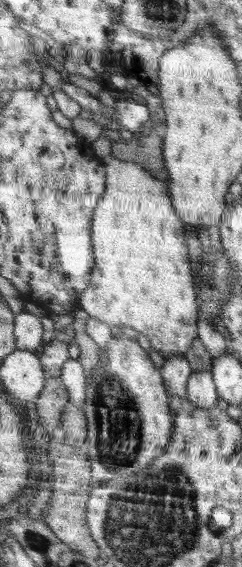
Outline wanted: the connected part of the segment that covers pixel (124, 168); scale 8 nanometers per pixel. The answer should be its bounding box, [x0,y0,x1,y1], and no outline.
[80,155,201,357]

